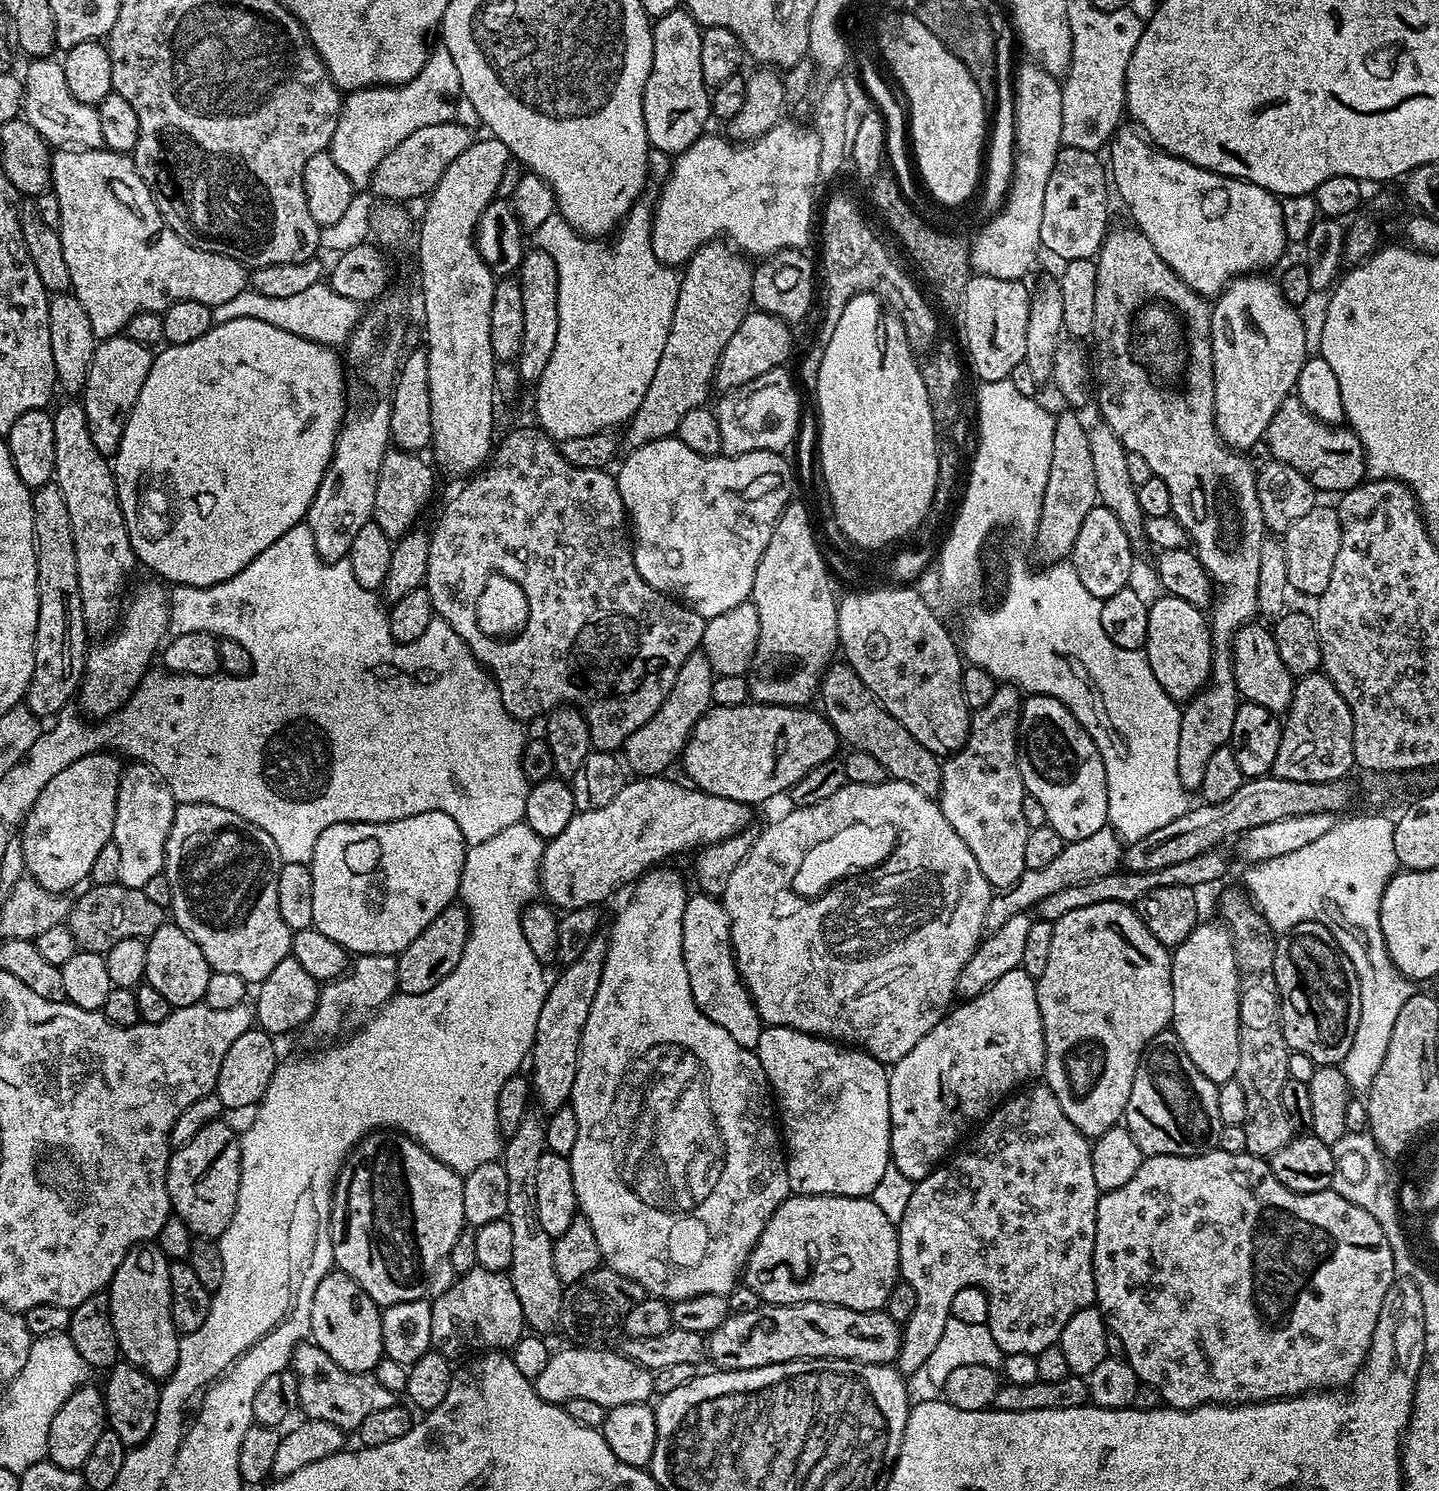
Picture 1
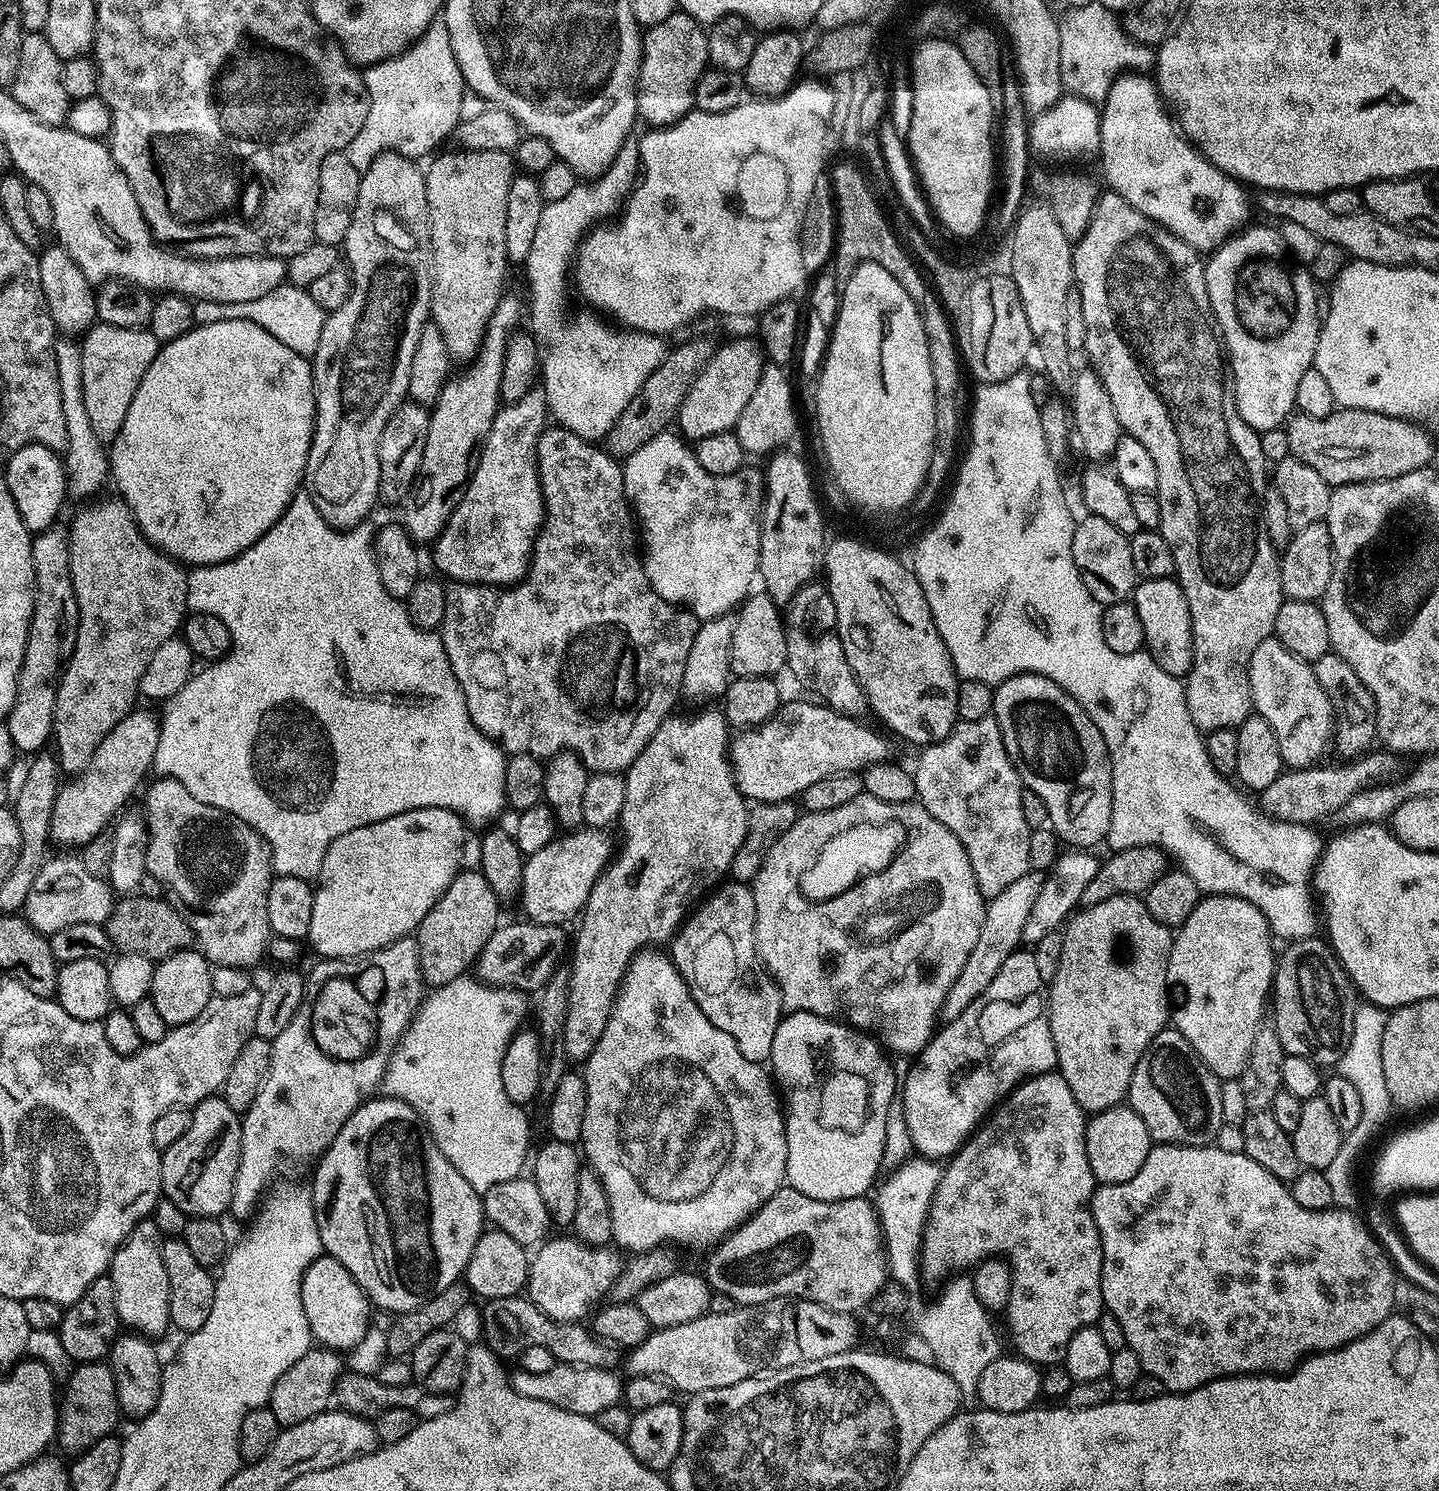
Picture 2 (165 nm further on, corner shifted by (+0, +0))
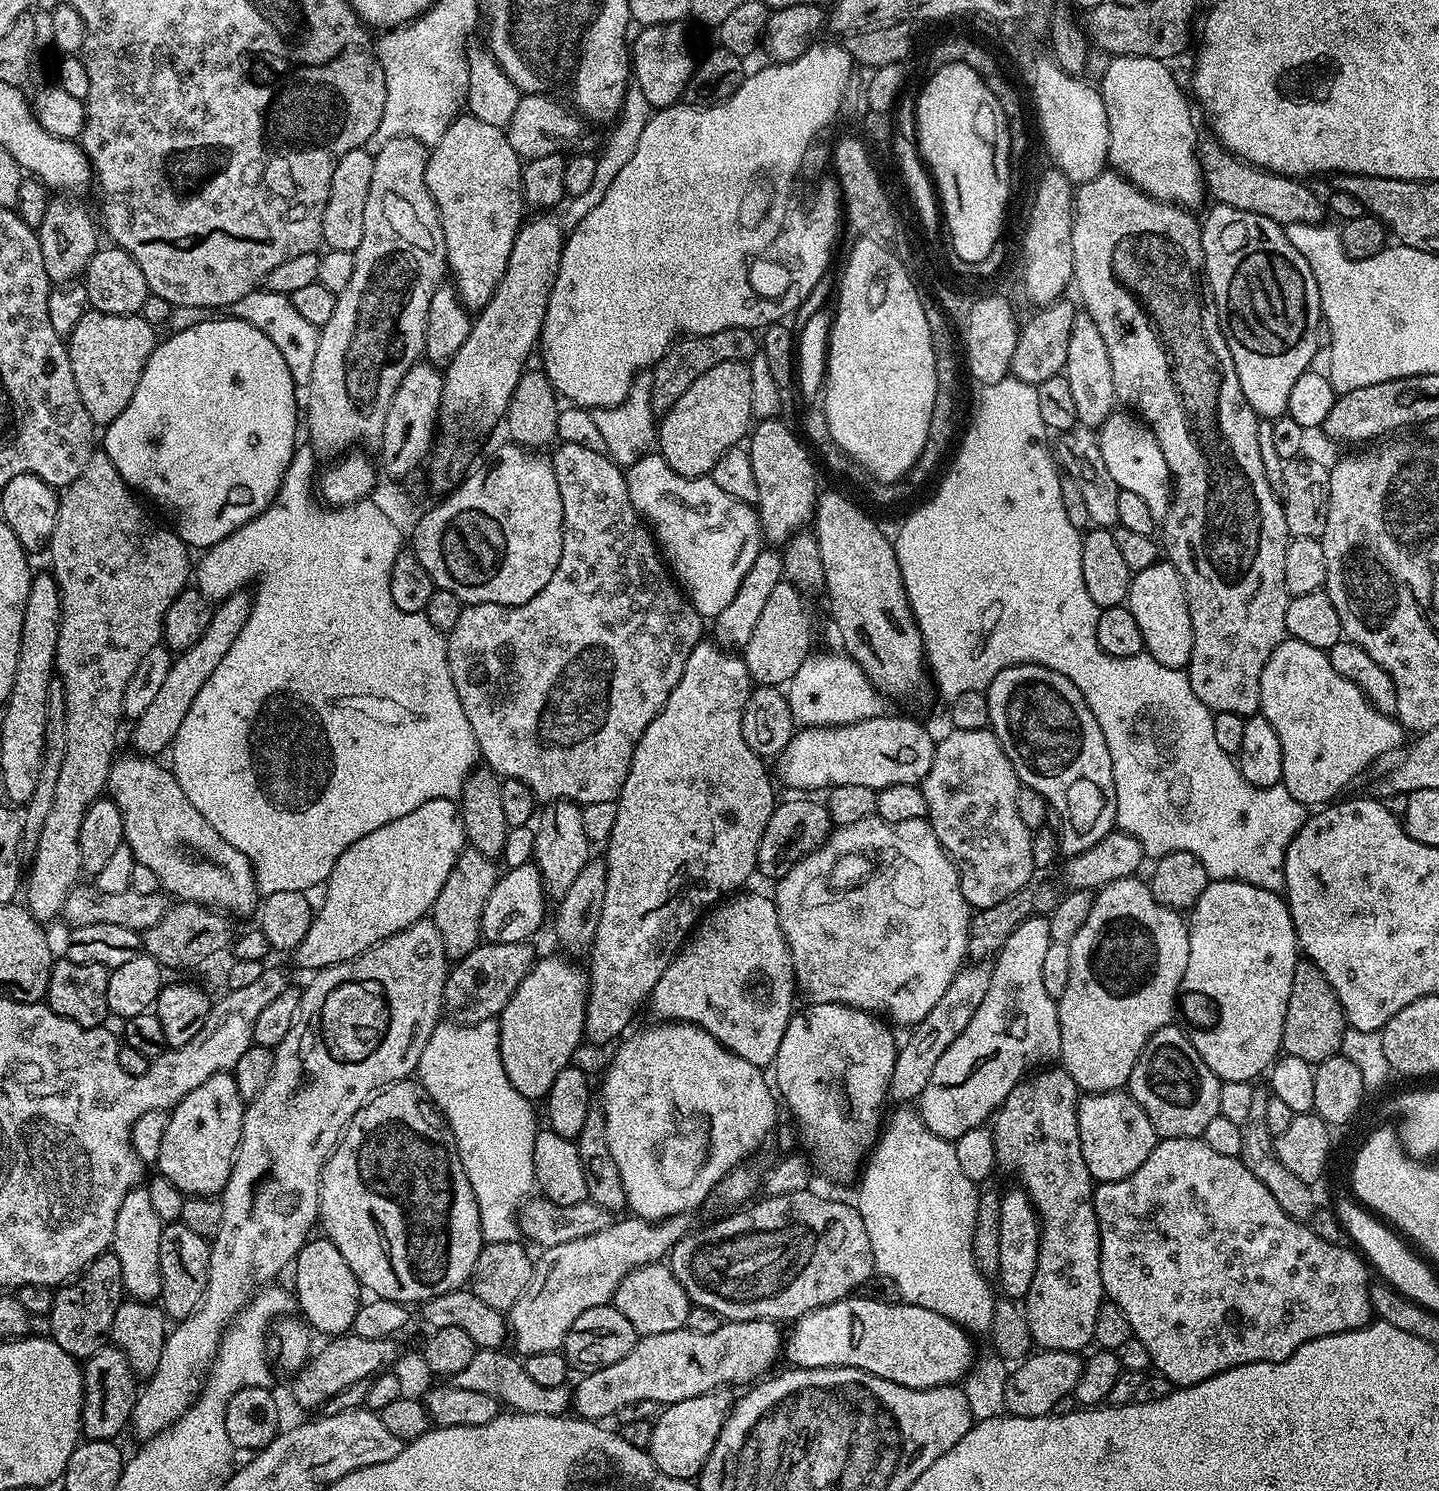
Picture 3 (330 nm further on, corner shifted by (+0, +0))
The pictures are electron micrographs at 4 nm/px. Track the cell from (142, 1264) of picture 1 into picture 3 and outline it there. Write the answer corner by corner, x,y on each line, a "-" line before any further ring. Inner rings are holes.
137,1186
122,1198
118,1209
118,1219
114,1221
114,1238
110,1251
116,1255
122,1266
124,1291
131,1299
152,1302
159,1297
162,1286
160,1273
160,1247
164,1224
154,1211
147,1187

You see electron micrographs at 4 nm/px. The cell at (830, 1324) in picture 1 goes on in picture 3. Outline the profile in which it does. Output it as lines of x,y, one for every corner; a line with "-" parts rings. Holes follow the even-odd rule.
729,1320
721,1322
718,1330
714,1330
711,1334
698,1334
688,1327
682,1327
678,1330
670,1330
666,1334
650,1334
649,1336
640,1336
636,1341
634,1350
630,1350
630,1354
626,1354
626,1358
622,1358
622,1362
614,1362
614,1366
606,1366
602,1370
594,1370
579,1377
580,1381
577,1382
576,1388
574,1384
574,1391
572,1392
571,1407
574,1409
575,1415
582,1420
590,1420
593,1422
604,1422
609,1418
615,1417
618,1410
622,1410
622,1406
626,1406
630,1402
648,1402
653,1400
662,1406
669,1404
677,1404
686,1398
694,1398
701,1396
707,1392
715,1392
723,1389
724,1384
740,1384
743,1380
755,1381
757,1378
763,1377
769,1371
768,1367
775,1362
776,1359
781,1359
782,1356
782,1332
780,1336
781,1325
774,1320

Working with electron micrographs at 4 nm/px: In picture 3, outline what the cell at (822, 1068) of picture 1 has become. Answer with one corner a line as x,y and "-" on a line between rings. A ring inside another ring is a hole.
809,1003
804,1007
808,1008
793,1011
786,1034
782,1034
782,1046
778,1046
774,1065
774,1088
782,1100
784,1095
796,1119
799,1143
808,1147
807,1155
814,1164
816,1159
817,1166
832,1180
848,1180
861,1171
882,1128
880,1107
889,1099
888,1087
897,1053
892,1029
881,1017
845,1004

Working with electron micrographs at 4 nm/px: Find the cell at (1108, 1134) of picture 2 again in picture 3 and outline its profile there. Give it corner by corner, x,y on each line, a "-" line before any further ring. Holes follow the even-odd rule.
1127,1091
1090,1092
1081,1095
1076,1101
1078,1114
1078,1138
1082,1142
1082,1158
1086,1158
1086,1170
1090,1170
1093,1181
1121,1180
1154,1150
1158,1137
1146,1110

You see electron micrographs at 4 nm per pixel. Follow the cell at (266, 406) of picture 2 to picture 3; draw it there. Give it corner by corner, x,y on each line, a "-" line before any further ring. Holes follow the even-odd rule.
209,318
198,326
190,326
190,330
171,333
167,337
169,340
161,339
142,370
142,378
138,378
138,390
134,390
134,398
130,398
130,406
126,406
126,410
122,410
122,414
118,414
118,418
114,418
114,422
110,422
103,429
102,450
108,455
110,462
114,462
118,474
128,483
129,488
140,494
145,492
172,519
170,521
172,531
192,550
196,548
207,550
214,547
216,543
226,539
230,533
238,531
240,527
270,507
276,498
283,475
286,474
287,467
294,459
292,451
296,448
298,386
294,378
290,378
290,370
286,366
286,361
275,348
274,342
270,342
270,338
262,334
262,330
254,330
250,322
242,322
235,318
227,319

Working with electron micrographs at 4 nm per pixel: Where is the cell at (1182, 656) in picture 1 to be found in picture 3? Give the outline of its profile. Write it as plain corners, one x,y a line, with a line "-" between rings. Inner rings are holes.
1157,562
1135,573
1128,587
1126,607
1130,614
1134,614
1138,630
1142,630
1144,652
1162,666
1187,669
1194,646
1194,634
1190,606
1178,570
1174,570
1174,566
1167,562

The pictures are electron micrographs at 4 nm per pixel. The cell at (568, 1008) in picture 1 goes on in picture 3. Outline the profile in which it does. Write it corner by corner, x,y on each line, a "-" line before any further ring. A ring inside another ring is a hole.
701,639
700,643
690,650
690,658
686,658
686,666
682,666
682,678
678,678
678,686
670,690
670,698
666,698
666,706
652,719
650,726
638,738
638,746
632,755
630,770
626,774
626,782
622,786
616,800
618,806
618,822
614,822
614,830
606,841
606,899
602,901
602,918
598,918
598,930
594,934
594,942
587,957
586,971
588,974
588,1001
586,1002
586,1022
584,1035
596,1044
608,1044
619,1041
629,1031
628,1023
636,1016
640,1007
645,1007
651,997
658,978
670,966
672,957
680,951
686,937
696,927
698,921
713,906
721,903
729,894
735,894
745,887
752,872
757,871
756,855
758,842
762,842
762,830
766,830
766,822
770,822
770,814
778,803
778,795
772,789
773,777
764,769
765,761
750,746
746,746
746,738
742,738
742,714
746,710
746,702
750,698
754,682
746,670
743,655
722,648
711,639

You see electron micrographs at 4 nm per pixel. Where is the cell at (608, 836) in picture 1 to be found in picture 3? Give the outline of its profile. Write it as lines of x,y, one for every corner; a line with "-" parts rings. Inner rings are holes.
529,862
517,868
508,868
505,873
505,876
503,873
497,879
494,890
490,890
490,898
486,898
480,935
489,944
531,941
531,936
544,924
546,893
540,880
540,872
535,863

